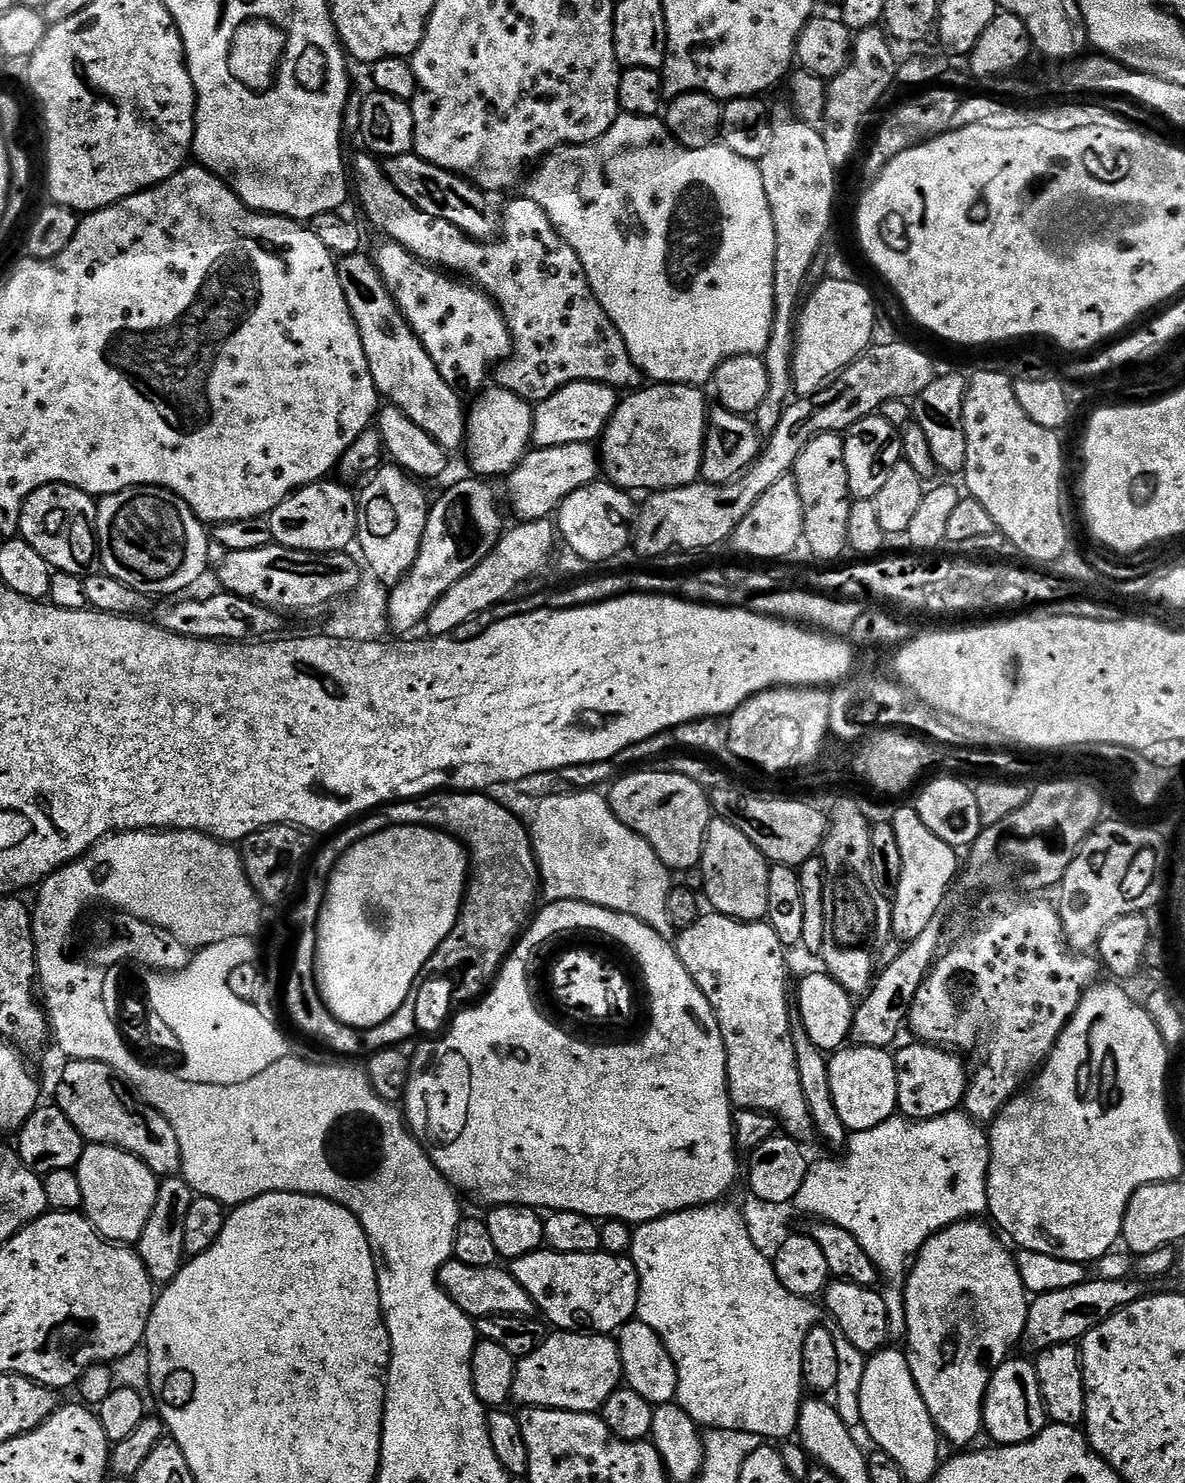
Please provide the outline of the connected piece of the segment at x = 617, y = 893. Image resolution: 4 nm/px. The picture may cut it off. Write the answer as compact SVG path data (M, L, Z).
M572 790L563 796L546 797L539 801L536 817L530 823L530 839L545 901L581 900L630 914L657 930L669 925L666 898L674 887L674 881L668 877L671 876L669 869L664 867L652 847L637 832L631 832L614 815L607 799L599 797L593 790Z

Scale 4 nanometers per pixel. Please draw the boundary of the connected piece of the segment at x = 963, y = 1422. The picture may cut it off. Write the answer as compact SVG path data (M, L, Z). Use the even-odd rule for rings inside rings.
M979 1219L960 1220L956 1224L943 1228L938 1234L934 1234L927 1242L920 1247L919 1252L914 1257L914 1263L907 1273L904 1282L904 1301L906 1302L906 1326L908 1334L906 1337L906 1355L908 1365L912 1371L914 1382L930 1410L930 1418L936 1423L936 1431L949 1445L957 1444L957 1449L964 1450L982 1436L984 1426L984 1395L988 1389L988 1383L992 1381L992 1373L1013 1355L1012 1347L1021 1343L1026 1318L1028 1317L1028 1306L1030 1303L1029 1293L1025 1291L1022 1278L1019 1276L1019 1268L1016 1265L1013 1253L1008 1253L1009 1245L1003 1239L996 1240L997 1233L991 1227L980 1224Z

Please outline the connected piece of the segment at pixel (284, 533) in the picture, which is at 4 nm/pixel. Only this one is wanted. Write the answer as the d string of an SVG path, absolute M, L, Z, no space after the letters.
M317 482L305 488L297 488L275 510L268 513L268 535L279 547L313 554L340 554L353 547L358 522L357 497L353 493L351 496L343 488L343 483L328 483Z

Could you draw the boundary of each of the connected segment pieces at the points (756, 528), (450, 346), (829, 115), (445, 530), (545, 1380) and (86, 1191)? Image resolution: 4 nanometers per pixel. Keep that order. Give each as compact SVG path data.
M789 474L775 482L751 506L749 513L738 523L730 539L731 546L752 560L780 560L788 556L796 547L801 547L804 539L804 511L798 494L795 475Z
M384 242L374 255L374 263L389 296L400 308L404 321L419 338L448 387L479 393L489 383L493 365L512 355L512 336L496 304L477 287L437 272L397 244Z
M883 27L867 28L855 33L852 41L852 59L846 70L834 79L827 81L828 101L822 131L826 142L826 155L830 157L830 166L838 170L852 160L856 147L860 144L860 127L864 119L880 104L880 99L896 84L898 59L892 53L893 45Z
M480 478L460 480L448 488L437 500L431 501L426 530L418 546L418 558L414 566L396 584L391 585L388 595L388 627L393 633L412 634L416 627L428 619L430 610L470 570L478 567L496 548L506 531L502 500L496 497L491 483Z
M556 1330L545 1335L538 1350L534 1350L529 1356L521 1356L517 1359L512 1400L520 1403L524 1408L557 1408L563 1412L596 1414L603 1409L606 1398L610 1398L610 1394L614 1394L617 1388L621 1387L623 1378L624 1371L618 1346L611 1335Z
M88 1144L74 1171L78 1178L78 1186L82 1186L80 1208L88 1223L96 1229L96 1233L105 1240L121 1246L139 1245L142 1230L146 1228L146 1218L150 1218L150 1210L160 1189L160 1180L156 1175L137 1156L131 1156L130 1153L109 1144Z

